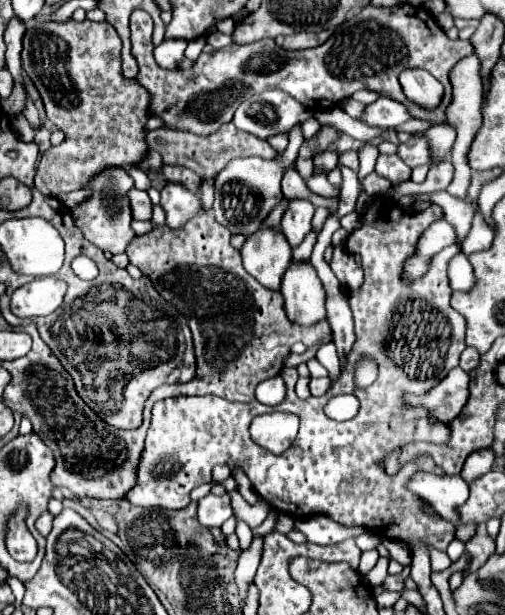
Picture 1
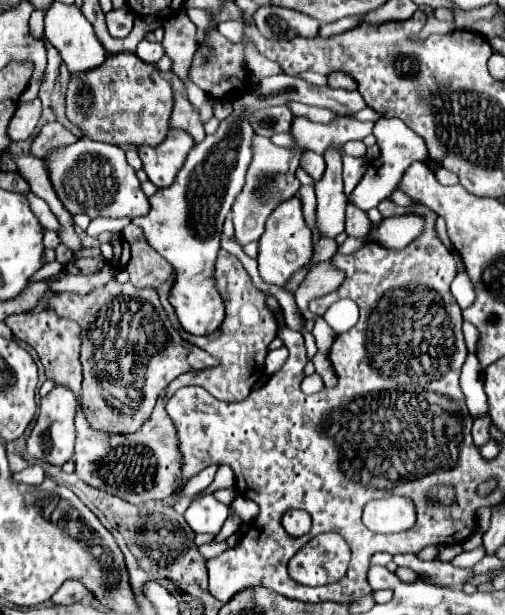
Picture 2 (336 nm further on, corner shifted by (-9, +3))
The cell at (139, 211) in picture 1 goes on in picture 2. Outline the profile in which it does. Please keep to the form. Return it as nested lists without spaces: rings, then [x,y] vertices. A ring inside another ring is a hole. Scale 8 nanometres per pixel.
[[[79,138],[75,144],[51,152],[47,170],[59,200],[71,214],[83,212],[89,218],[95,216],[143,216],[149,210],[149,198],[141,190],[141,182],[135,170],[127,164],[125,152],[119,146],[103,144],[87,138]]]

